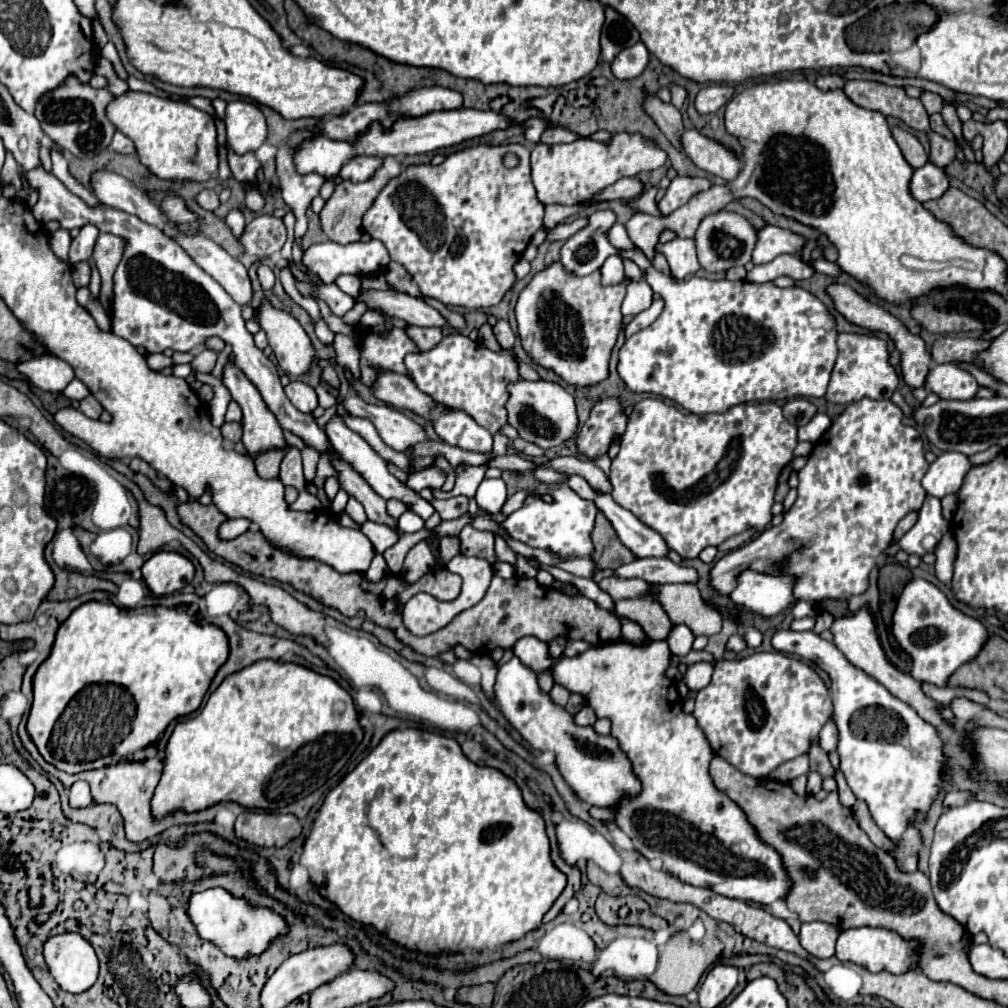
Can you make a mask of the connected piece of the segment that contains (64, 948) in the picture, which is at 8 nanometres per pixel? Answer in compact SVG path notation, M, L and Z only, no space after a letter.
M65 932L49 936L43 952L51 976L65 992L85 992L97 980L99 962L95 950L81 934Z

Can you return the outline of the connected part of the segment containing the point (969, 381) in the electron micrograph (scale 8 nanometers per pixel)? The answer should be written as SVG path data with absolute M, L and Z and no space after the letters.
M935 364L927 376L925 388L939 394L943 400L971 400L979 390L977 380L955 364Z

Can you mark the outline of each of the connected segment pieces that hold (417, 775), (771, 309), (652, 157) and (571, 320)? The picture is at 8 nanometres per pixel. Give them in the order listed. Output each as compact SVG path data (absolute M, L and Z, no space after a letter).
M417 728L391 730L377 748L371 750L367 758L363 758L353 772L349 772L323 800L319 816L313 822L313 828L305 840L305 848L299 860L309 870L309 878L315 886L321 886L321 892L327 900L331 900L347 918L361 922L365 926L373 926L383 936L387 936L393 944L425 952L429 956L437 956L439 952L485 952L497 950L509 942L521 940L525 934L535 930L541 924L541 918L557 900L557 896L565 888L565 874L561 874L551 858L549 858L549 838L545 834L545 822L539 812L529 810L523 804L521 790L515 786L511 778L503 772L487 766L477 766L467 760L461 752L457 740L433 734Z
M635 246L635 248L627 248L627 250L619 250L619 256L625 260L635 262L643 274L647 284L661 294L661 298L665 300L665 308L661 312L661 316L649 326L639 330L637 334L633 334L631 338L625 340L625 344L619 350L619 364L617 364L617 372L621 376L621 380L627 384L629 390L639 392L639 394L657 394L663 398L669 398L673 402L677 402L679 406L683 406L687 412L691 414L709 414L709 412L725 412L735 404L743 404L743 402L763 402L763 400L791 400L791 398L821 398L827 390L829 378L831 378L831 370L835 366L837 360L837 330L835 330L835 318L831 316L831 312L827 310L827 306L813 296L809 290L805 288L779 288L773 282L765 282L765 284L753 284L747 280L741 282L731 282L731 280L705 280L705 278L697 278L693 276L687 282L673 282L671 276L655 270L651 266L651 262L647 260L647 256Z
M617 132L613 134L609 144L591 138L579 138L571 144L553 144L553 146L539 142L531 152L531 178L539 202L543 202L545 206L547 204L569 206L597 196L607 186L615 184L619 178L657 170L665 164L665 160L667 160L665 150L649 142L639 132L635 134Z
M559 262L535 274L519 294L515 306L519 336L529 358L543 368L555 370L569 384L591 386L605 380L609 374L611 348L621 324L621 302L627 282L629 280L617 286L601 286L599 272L577 278L565 274Z

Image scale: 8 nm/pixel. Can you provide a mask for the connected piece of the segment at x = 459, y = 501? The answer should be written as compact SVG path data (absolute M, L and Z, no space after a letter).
M455 496L455 498L449 498L449 500L433 500L433 506L441 514L443 520L459 518L461 514L467 512L467 504L469 504L467 496Z

